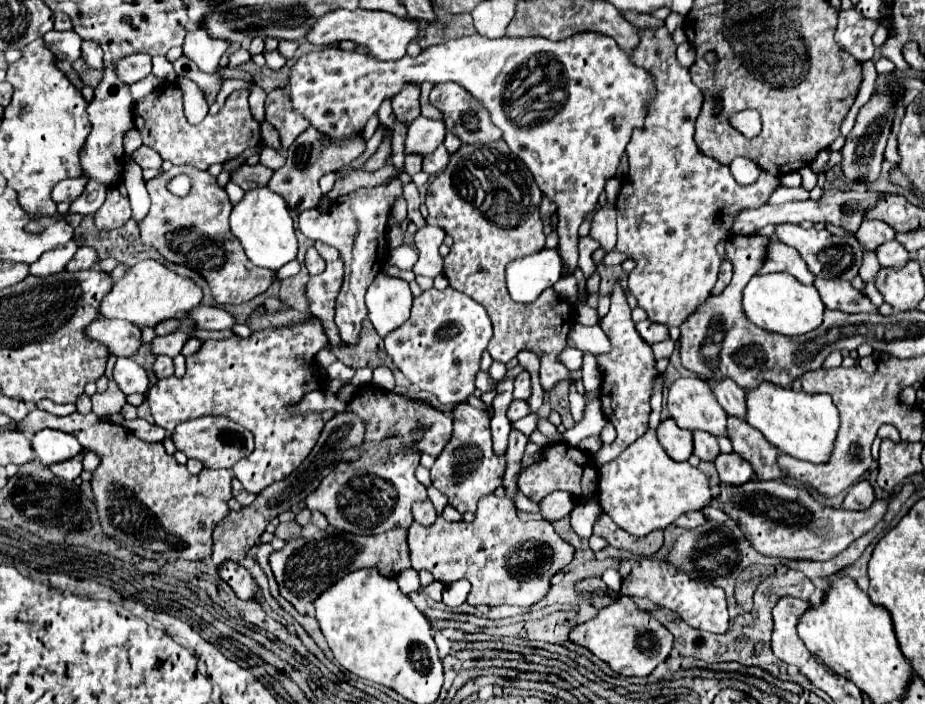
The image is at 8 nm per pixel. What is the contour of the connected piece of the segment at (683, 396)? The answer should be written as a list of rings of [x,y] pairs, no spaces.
[[[699,378],[675,380],[667,390],[667,408],[681,428],[725,436],[727,414],[715,400],[709,386]]]

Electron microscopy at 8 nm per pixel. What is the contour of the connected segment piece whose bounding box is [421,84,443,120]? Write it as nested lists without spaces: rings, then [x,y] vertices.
[[[421,84],[421,114],[425,116],[425,118],[433,118],[433,120],[441,120],[443,118],[443,114],[437,110],[437,108],[433,108],[431,104],[429,104],[429,92],[431,92],[431,84]]]

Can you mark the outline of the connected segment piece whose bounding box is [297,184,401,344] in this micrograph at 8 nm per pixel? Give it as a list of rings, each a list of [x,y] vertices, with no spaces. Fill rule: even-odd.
[[[379,184],[373,188],[353,190],[349,192],[347,198],[345,196],[337,198],[335,204],[331,204],[329,212],[319,212],[315,208],[309,208],[307,212],[299,214],[299,220],[297,220],[299,230],[311,240],[321,240],[325,244],[335,246],[341,252],[341,258],[345,262],[345,278],[335,306],[335,324],[345,344],[357,342],[361,322],[367,318],[365,292],[371,280],[375,278],[375,274],[385,266],[387,218],[389,218],[389,210],[393,208],[399,196],[401,196],[401,184]]]

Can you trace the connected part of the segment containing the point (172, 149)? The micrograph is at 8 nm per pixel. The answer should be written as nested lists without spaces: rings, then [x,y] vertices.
[[[163,84],[155,88],[151,94],[135,102],[135,128],[141,130],[143,144],[159,152],[163,160],[173,162],[175,166],[193,166],[199,170],[207,170],[211,164],[233,160],[239,156],[243,150],[249,148],[251,138],[253,146],[261,144],[261,124],[253,118],[251,108],[249,108],[247,90],[240,90],[233,93],[237,106],[227,106],[229,99],[221,112],[215,116],[207,116],[201,124],[191,126],[183,114],[183,104],[181,104],[181,90],[175,84]]]

